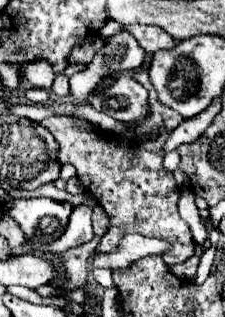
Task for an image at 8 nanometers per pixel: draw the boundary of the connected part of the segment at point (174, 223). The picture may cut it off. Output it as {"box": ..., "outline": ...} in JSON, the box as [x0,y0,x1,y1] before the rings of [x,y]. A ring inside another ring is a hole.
{"box":[41,68,195,266],"outline":[[[145,68],[137,70],[133,76],[149,90],[149,116],[141,122],[125,122],[127,130],[115,136],[115,140],[99,132],[87,130],[87,126],[71,126],[69,116],[49,116],[41,120],[41,124],[59,142],[59,156],[57,156],[59,162],[73,164],[77,168],[77,178],[81,180],[85,192],[95,196],[111,218],[111,230],[101,238],[97,252],[109,254],[119,246],[125,234],[137,232],[147,238],[169,240],[173,244],[173,250],[163,254],[163,260],[169,266],[173,266],[193,256],[193,248],[195,248],[191,228],[187,226],[187,222],[181,220],[177,212],[181,190],[173,178],[173,172],[167,172],[163,168],[163,158],[161,158],[161,148],[169,136],[169,130],[177,128],[183,118],[179,118],[175,110],[163,106],[155,98],[155,90],[151,90],[151,82],[147,82]],[[147,130],[157,131],[148,133]],[[146,135],[145,142],[139,140],[140,137],[146,138]]]}

